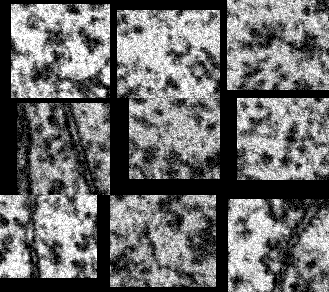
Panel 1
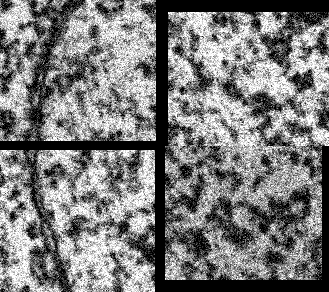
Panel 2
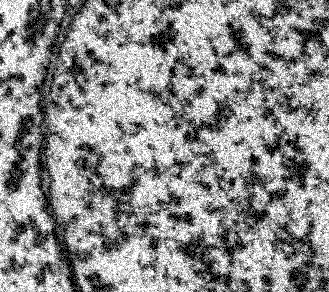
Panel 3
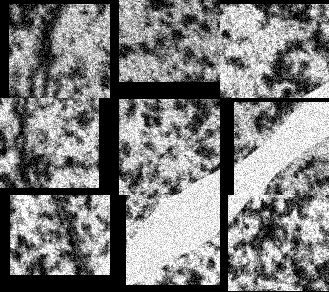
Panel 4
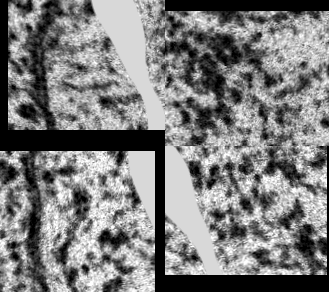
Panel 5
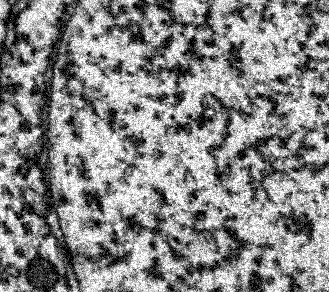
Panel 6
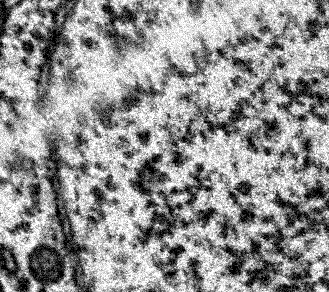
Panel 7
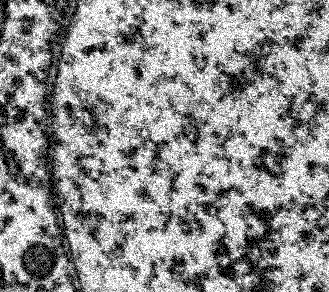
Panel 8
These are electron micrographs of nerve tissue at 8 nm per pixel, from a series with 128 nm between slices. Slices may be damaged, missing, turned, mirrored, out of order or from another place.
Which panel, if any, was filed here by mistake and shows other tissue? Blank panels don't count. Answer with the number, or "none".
none

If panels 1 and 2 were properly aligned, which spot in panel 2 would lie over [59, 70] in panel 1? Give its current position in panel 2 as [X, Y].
[148, 167]

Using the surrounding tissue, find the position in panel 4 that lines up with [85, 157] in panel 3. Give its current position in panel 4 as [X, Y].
[63, 137]

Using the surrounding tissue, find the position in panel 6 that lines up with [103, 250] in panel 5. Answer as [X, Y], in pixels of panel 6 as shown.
[134, 238]

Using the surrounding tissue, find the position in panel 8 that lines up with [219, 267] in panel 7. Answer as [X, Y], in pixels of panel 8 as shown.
[213, 271]

